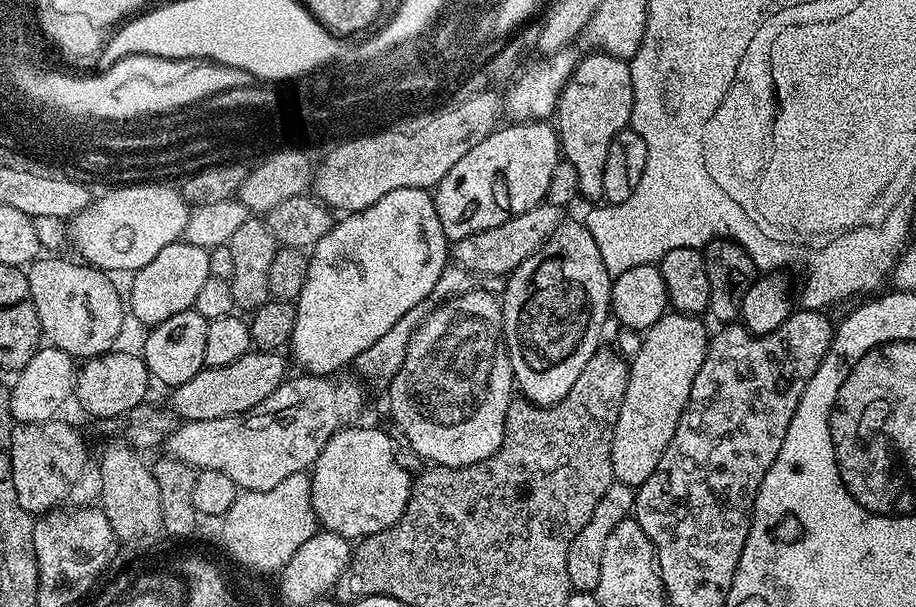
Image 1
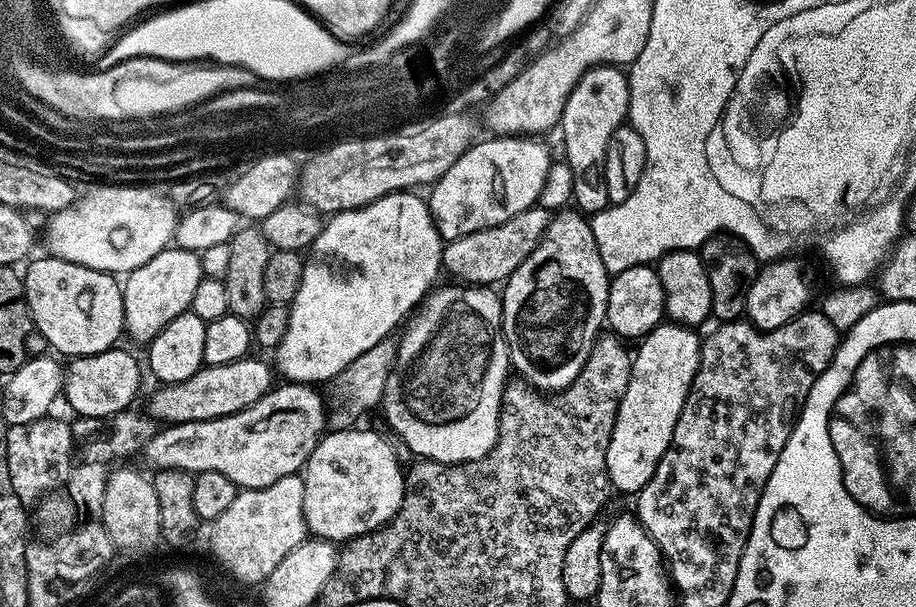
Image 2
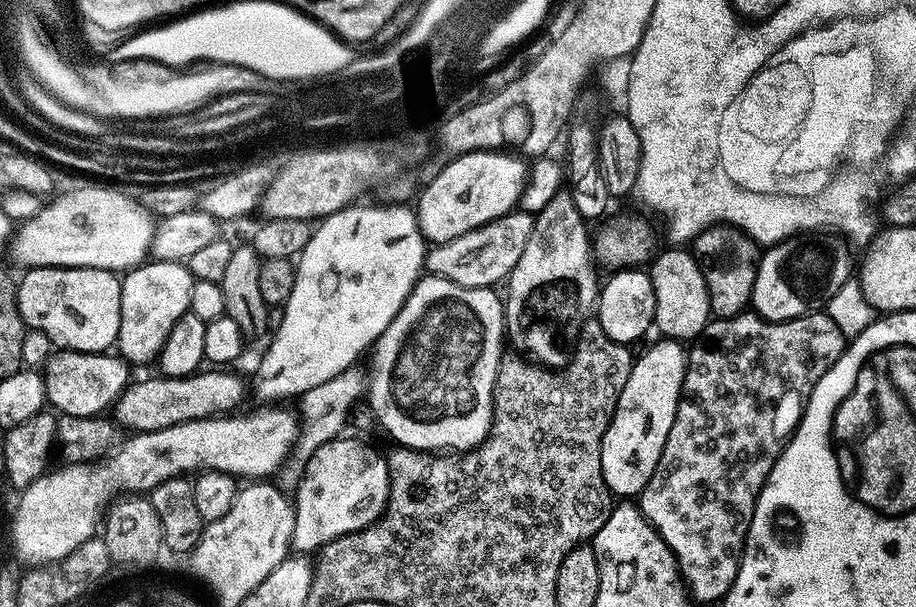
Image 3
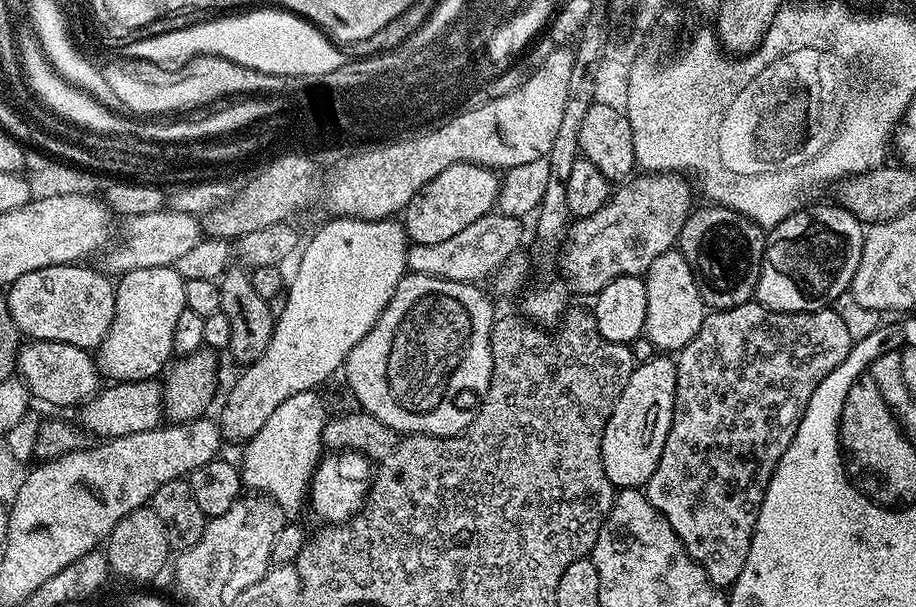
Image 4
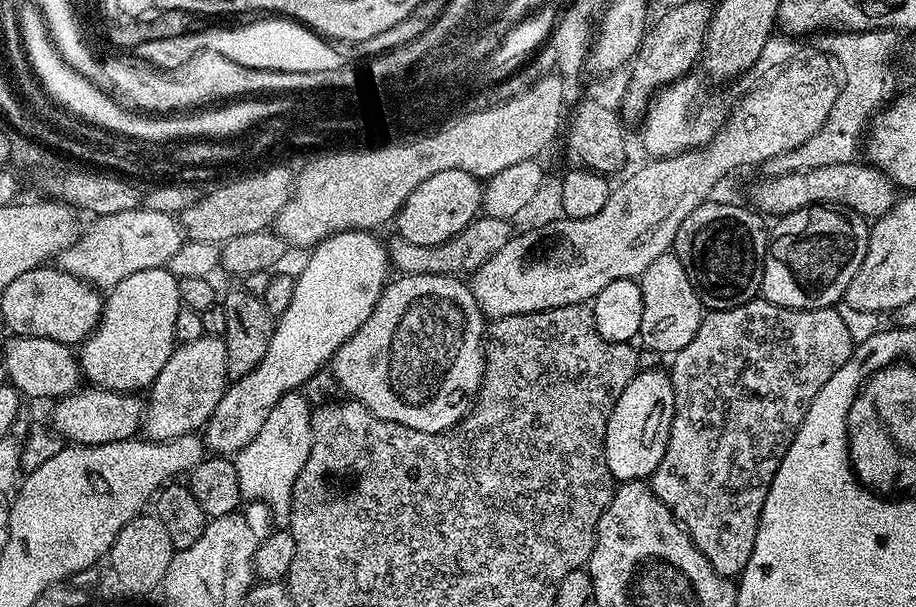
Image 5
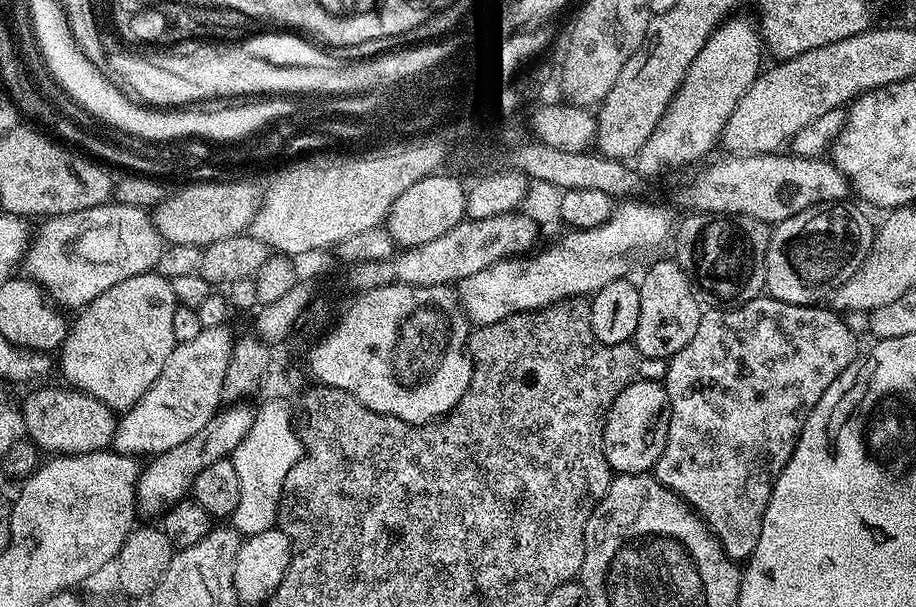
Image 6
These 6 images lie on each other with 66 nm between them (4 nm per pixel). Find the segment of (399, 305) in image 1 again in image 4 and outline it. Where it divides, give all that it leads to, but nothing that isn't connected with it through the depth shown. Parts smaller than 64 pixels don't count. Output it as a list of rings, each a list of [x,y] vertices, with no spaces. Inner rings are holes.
[[[341,216],[332,218],[327,221],[312,236],[312,241],[308,245],[303,245],[302,251],[299,253],[300,261],[296,264],[296,273],[290,276],[290,283],[286,288],[284,296],[284,309],[275,317],[276,325],[272,331],[270,338],[270,346],[266,346],[266,354],[262,354],[262,358],[258,358],[253,364],[247,365],[243,369],[244,372],[232,384],[232,389],[228,392],[228,401],[224,404],[224,409],[218,415],[218,427],[221,437],[225,441],[240,440],[239,442],[247,442],[254,438],[254,434],[258,434],[258,430],[262,430],[262,426],[266,426],[266,418],[270,418],[270,414],[274,414],[274,410],[278,410],[278,406],[282,406],[282,402],[286,402],[286,398],[291,398],[294,394],[302,394],[319,389],[323,380],[328,380],[332,375],[339,373],[344,367],[344,360],[350,354],[350,350],[354,350],[354,346],[358,346],[358,342],[362,342],[362,338],[366,338],[366,334],[374,326],[374,322],[378,322],[378,318],[382,314],[382,310],[386,310],[386,306],[390,302],[390,298],[394,294],[394,290],[398,286],[398,282],[406,274],[408,267],[408,245],[410,243],[408,234],[404,230],[403,223],[399,219],[389,218],[386,220],[356,220],[353,216]]]

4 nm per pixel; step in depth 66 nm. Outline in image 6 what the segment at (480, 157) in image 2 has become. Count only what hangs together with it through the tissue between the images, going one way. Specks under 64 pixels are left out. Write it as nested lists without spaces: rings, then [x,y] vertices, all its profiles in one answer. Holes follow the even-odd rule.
[[[452,174],[422,178],[422,182],[414,182],[414,186],[407,188],[394,206],[390,206],[386,227],[401,249],[434,242],[434,238],[442,238],[442,234],[454,230],[454,226],[465,219],[468,193],[465,185],[460,185],[455,179],[460,181]]]

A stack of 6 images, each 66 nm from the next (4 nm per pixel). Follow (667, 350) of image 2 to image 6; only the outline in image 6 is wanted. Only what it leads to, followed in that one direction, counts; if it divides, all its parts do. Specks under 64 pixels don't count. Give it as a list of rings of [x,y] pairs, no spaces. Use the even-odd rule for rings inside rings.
[[[659,380],[632,381],[610,406],[604,420],[604,449],[608,465],[616,474],[644,474],[655,469],[670,426],[670,398]]]

